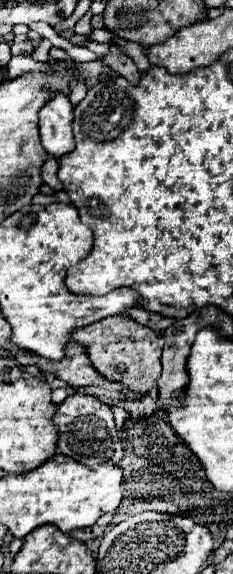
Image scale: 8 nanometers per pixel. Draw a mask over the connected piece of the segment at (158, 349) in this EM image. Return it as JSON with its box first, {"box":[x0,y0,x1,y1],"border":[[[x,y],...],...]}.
{"box":[72,315,164,393],"border":[[[114,315],[104,321],[98,321],[96,325],[78,329],[72,335],[72,339],[86,347],[88,357],[94,363],[94,367],[98,369],[98,373],[108,377],[110,381],[118,381],[134,393],[148,393],[148,391],[156,389],[160,371],[162,371],[160,355],[162,355],[164,341],[162,341],[160,333],[152,331],[150,327],[138,325],[130,317]]]}

